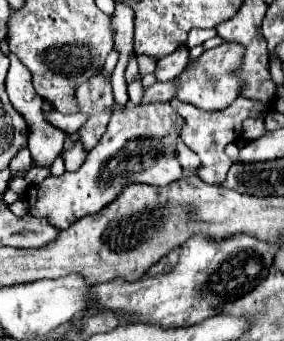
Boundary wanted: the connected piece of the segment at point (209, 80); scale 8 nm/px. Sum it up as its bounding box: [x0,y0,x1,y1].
[175,43,245,111]

